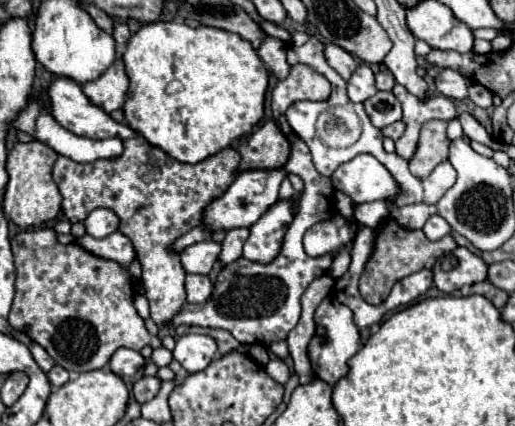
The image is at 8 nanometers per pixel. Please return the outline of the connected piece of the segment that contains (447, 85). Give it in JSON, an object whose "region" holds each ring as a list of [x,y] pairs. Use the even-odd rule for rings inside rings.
{"region":[[[443,69],[441,75],[437,77],[437,89],[445,95],[445,97],[453,97],[453,99],[465,99],[467,97],[467,79],[451,69]]]}

